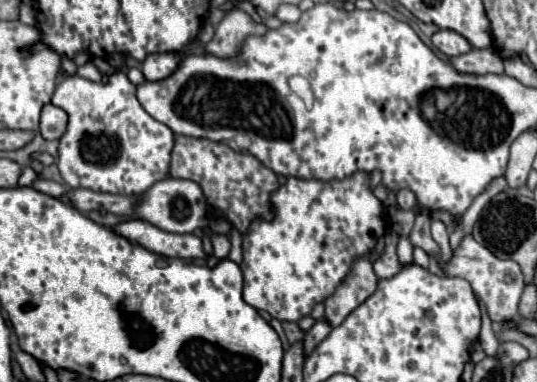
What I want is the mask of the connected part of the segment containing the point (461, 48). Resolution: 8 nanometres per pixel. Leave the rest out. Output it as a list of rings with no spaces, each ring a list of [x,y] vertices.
[[[437,30],[431,36],[431,42],[445,54],[445,56],[459,56],[469,52],[473,46],[469,44],[469,40],[465,40],[461,34],[453,32],[453,30]]]

